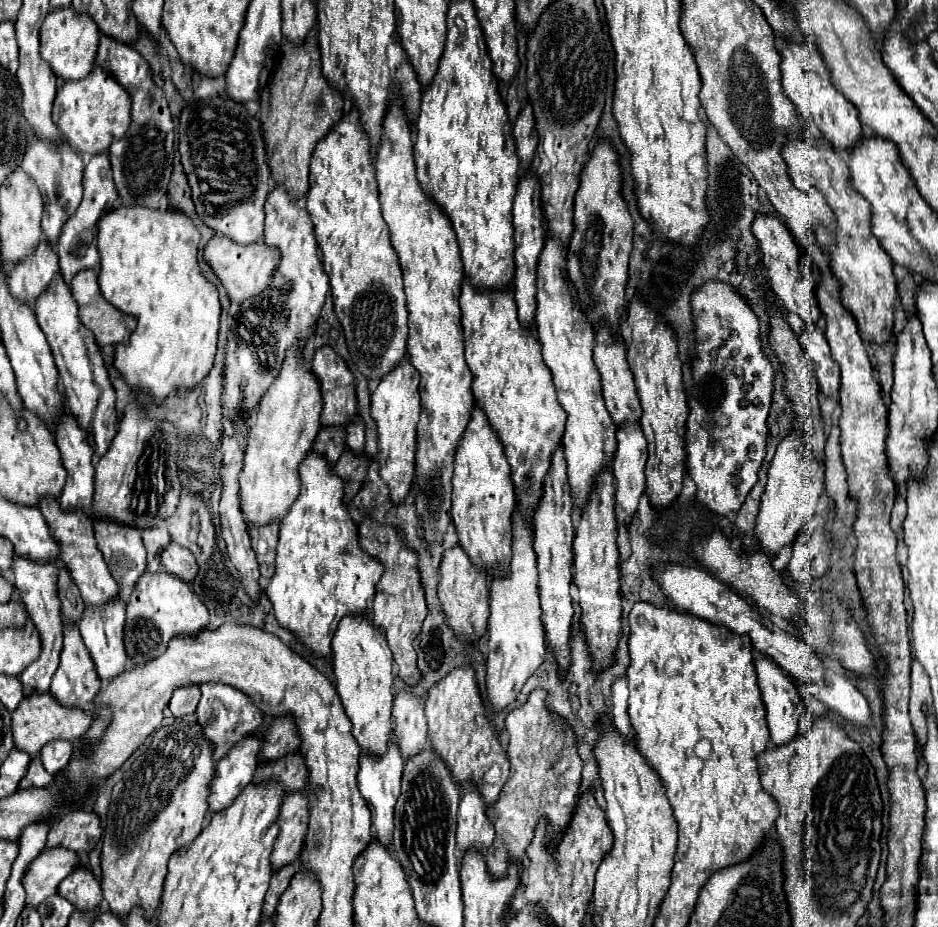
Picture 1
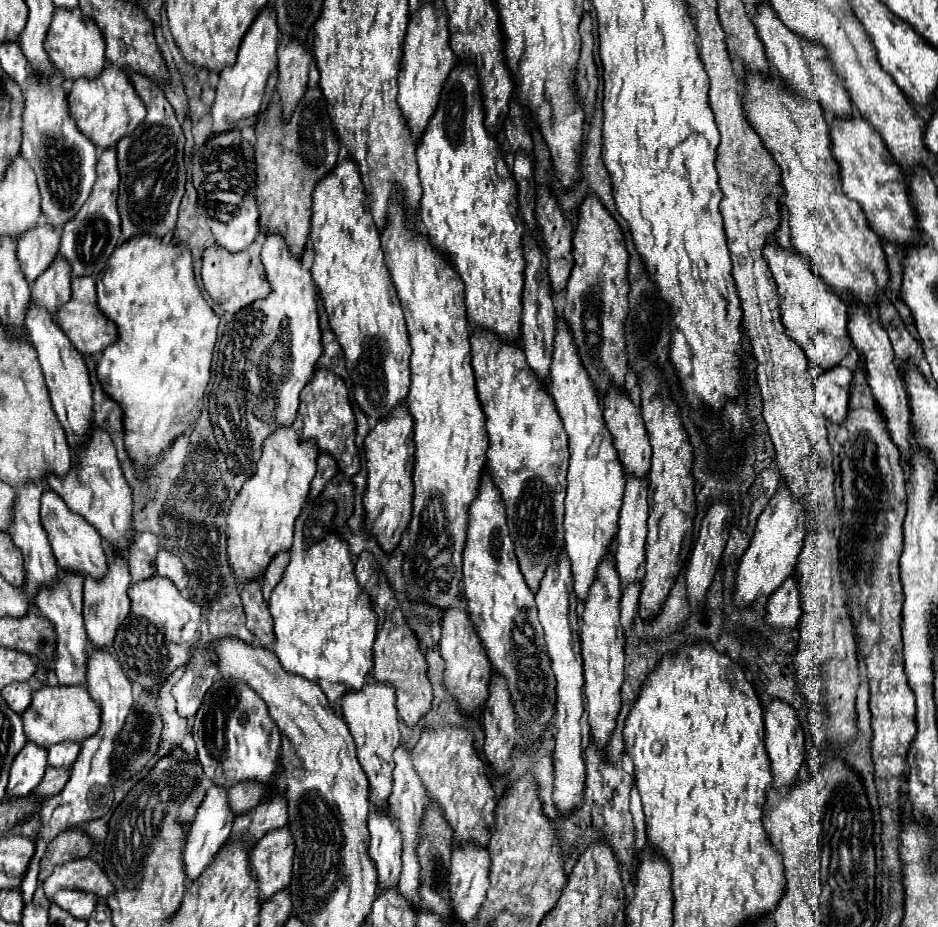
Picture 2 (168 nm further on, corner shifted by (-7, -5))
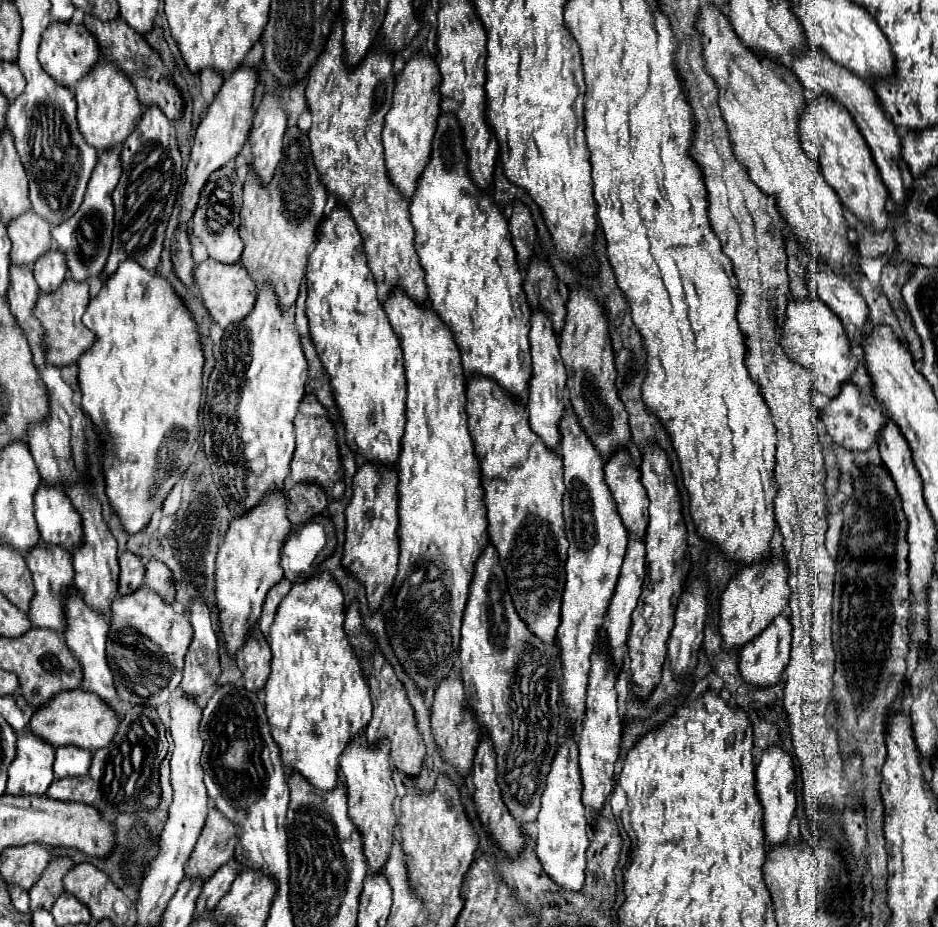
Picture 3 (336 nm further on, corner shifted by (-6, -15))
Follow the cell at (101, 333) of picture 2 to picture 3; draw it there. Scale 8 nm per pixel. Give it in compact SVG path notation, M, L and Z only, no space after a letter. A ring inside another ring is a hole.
M67 277L57 291L39 293L39 299L35 305L35 317L41 321L41 327L45 331L43 345L45 345L45 353L47 353L45 355L47 363L51 363L55 367L77 363L79 355L91 347L93 335L81 323L81 317L87 309L87 303L89 303L89 285L85 281L83 283L73 281L71 277Z

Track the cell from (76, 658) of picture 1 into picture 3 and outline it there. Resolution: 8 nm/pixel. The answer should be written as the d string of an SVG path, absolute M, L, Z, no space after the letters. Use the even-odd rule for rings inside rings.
M39 543L39 545L35 545L35 551L27 551L25 561L27 561L27 567L29 567L29 571L33 575L33 583L35 583L35 597L31 601L29 619L35 627L49 627L63 637L63 629L65 629L65 613L63 613L65 589L73 583L71 553L65 547Z

